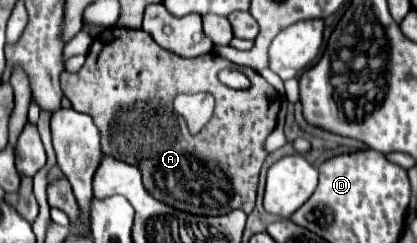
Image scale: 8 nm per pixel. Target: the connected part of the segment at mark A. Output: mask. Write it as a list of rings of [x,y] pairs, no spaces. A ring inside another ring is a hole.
[[[111,28],[105,30],[97,40],[93,40],[87,60],[77,74],[61,74],[61,90],[71,100],[71,106],[75,110],[93,118],[95,126],[101,132],[101,152],[139,168],[145,190],[153,198],[169,204],[171,208],[197,216],[221,216],[237,208],[249,214],[255,208],[259,170],[267,156],[267,152],[263,150],[263,142],[275,128],[281,100],[273,86],[269,86],[267,92],[267,80],[251,68],[235,68],[249,78],[251,86],[247,90],[233,90],[225,86],[217,78],[217,74],[219,70],[231,66],[233,64],[229,64],[229,60],[213,52],[197,58],[177,56],[175,52],[161,48],[145,30]],[[197,92],[213,94],[217,108],[209,124],[201,132],[191,134],[185,120],[175,114],[173,98],[177,94]]]

